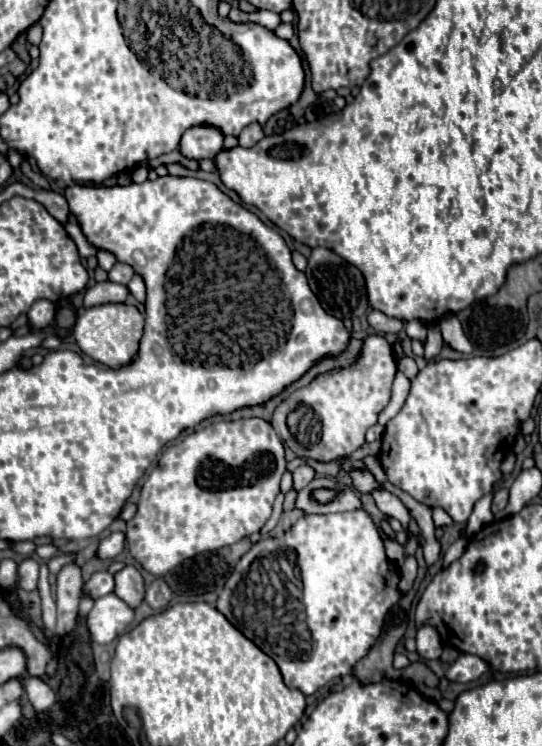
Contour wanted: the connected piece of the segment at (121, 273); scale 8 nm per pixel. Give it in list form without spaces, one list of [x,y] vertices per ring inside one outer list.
[[[116,263],[116,265],[108,271],[108,279],[110,279],[112,283],[120,283],[120,285],[126,285],[126,283],[132,279],[132,275],[134,275],[134,271],[132,271],[130,265],[126,265],[126,263]]]

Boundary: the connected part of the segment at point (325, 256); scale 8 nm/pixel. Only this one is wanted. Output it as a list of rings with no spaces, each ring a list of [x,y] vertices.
[[[316,247],[312,249],[312,255],[308,259],[308,267],[306,267],[306,277],[310,283],[310,289],[314,291],[314,295],[318,297],[318,301],[322,303],[322,307],[338,317],[338,319],[350,319],[356,321],[362,319],[368,311],[368,293],[366,293],[366,283],[362,283],[362,273],[352,267],[350,263],[346,263],[342,257],[338,257],[336,253],[332,253],[326,247]]]

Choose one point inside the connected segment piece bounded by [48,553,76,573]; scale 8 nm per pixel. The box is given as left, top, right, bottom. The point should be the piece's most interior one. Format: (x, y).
(57, 562)

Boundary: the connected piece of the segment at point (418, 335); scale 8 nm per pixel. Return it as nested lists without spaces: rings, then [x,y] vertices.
[[[412,319],[406,323],[406,333],[410,339],[420,339],[426,341],[426,325],[420,319]]]

